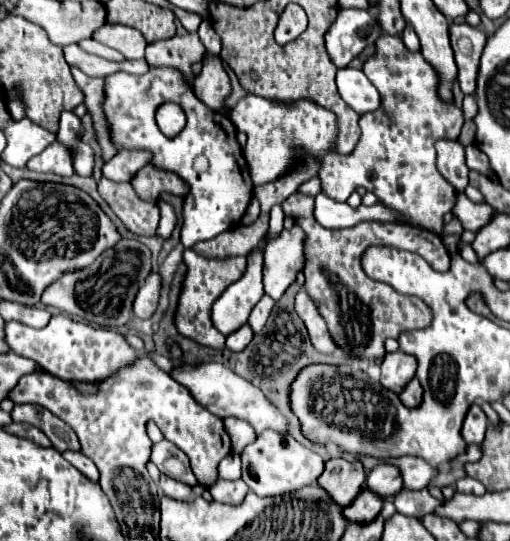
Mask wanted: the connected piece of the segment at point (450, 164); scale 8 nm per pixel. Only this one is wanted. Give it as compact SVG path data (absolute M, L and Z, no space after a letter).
M440 139L434 147L438 153L438 171L456 187L456 191L464 191L468 185L464 145L458 139Z

